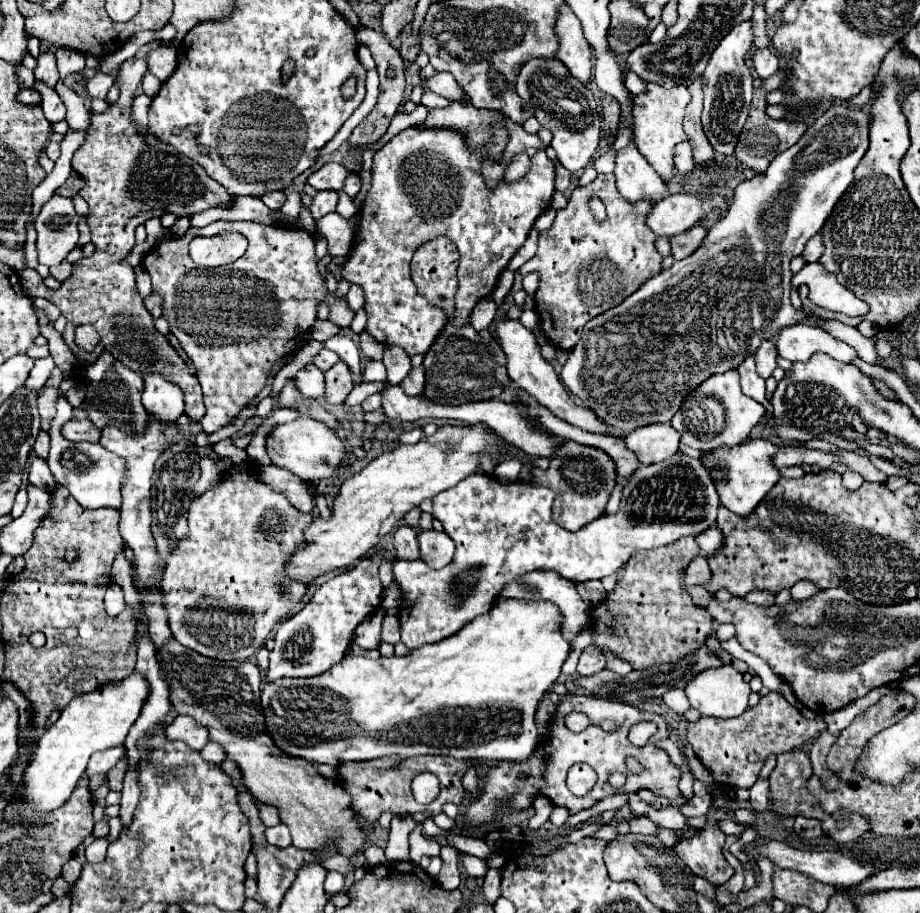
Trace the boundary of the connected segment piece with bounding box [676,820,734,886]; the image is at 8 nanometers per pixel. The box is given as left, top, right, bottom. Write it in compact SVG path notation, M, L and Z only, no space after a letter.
M708 822L702 832L690 840L680 840L676 844L676 852L686 862L686 866L714 886L728 882L734 874L732 866L726 862L724 854L724 834L716 828L716 822Z

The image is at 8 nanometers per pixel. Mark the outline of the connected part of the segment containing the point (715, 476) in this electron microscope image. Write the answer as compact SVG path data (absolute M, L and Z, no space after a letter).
M746 440L738 446L720 446L716 450L704 452L700 456L700 462L704 464L704 468L710 472L716 492L722 500L722 504L736 512L738 516L748 516L752 512L754 506L758 506L758 502L770 492L770 488L780 480L778 468L774 466L774 456L780 450L780 446L772 444L770 440Z

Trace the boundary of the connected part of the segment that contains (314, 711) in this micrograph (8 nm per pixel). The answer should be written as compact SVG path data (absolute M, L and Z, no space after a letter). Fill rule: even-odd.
M498 598L490 612L474 618L462 632L438 644L410 650L408 656L378 660L344 658L340 664L314 678L282 678L262 690L266 728L278 748L308 762L332 764L370 760L382 756L414 758L442 754L486 762L526 762L538 748L534 724L538 700L556 682L570 654L570 644L560 634L562 614L552 602L524 602Z

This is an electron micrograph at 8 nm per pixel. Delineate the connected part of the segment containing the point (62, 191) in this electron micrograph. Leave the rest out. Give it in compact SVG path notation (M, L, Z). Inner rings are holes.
M74 174L74 178L72 178L72 180L66 180L66 184L56 190L56 194L58 194L58 196L72 196L72 194L76 194L82 186L84 186L82 178L80 178L78 174Z

